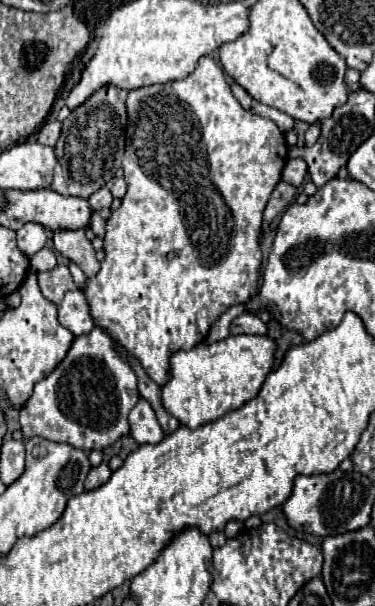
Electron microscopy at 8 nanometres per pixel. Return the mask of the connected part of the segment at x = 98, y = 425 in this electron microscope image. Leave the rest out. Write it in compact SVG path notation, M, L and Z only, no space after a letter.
M94 328L86 336L78 336L58 368L40 380L34 394L20 412L24 438L40 436L52 442L66 442L84 452L104 450L122 436L130 434L128 412L138 400L136 374L126 360L112 352L112 338Z

